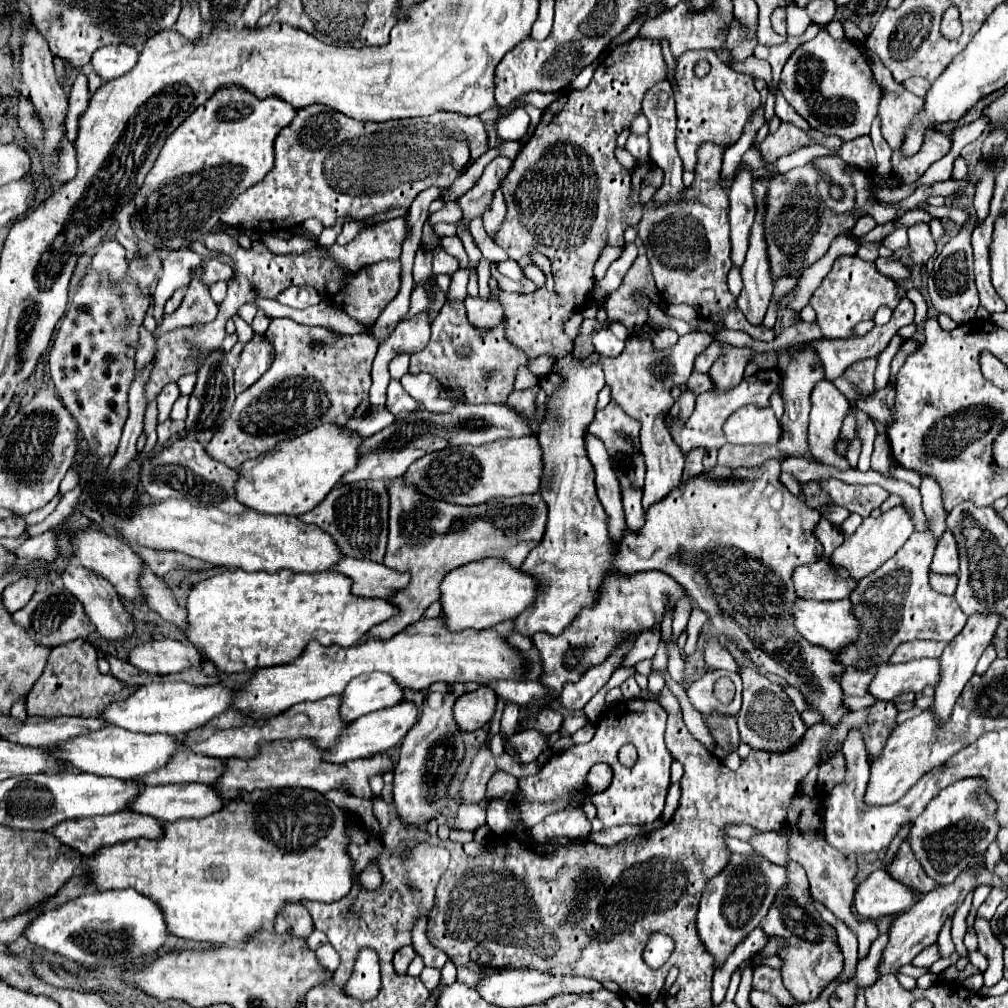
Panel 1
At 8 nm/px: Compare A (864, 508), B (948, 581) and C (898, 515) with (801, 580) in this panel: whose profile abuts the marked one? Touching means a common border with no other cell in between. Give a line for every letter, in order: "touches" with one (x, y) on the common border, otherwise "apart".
A: apart
B: apart
C: touches (844, 568)

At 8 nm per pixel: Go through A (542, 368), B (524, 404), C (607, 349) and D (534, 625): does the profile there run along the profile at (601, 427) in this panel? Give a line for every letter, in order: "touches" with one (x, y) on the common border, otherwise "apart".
A: apart
B: apart
C: apart
D: touches (591, 420)

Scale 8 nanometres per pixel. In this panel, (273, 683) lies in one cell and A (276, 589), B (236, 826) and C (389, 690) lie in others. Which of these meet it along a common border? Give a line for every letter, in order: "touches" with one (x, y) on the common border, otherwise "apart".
A: touches (305, 649)
B: apart
C: touches (375, 671)

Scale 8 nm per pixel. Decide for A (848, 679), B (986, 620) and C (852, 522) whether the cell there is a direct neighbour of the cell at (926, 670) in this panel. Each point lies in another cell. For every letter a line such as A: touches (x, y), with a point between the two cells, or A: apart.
A: touches (871, 680)
B: touches (939, 671)
C: apart

